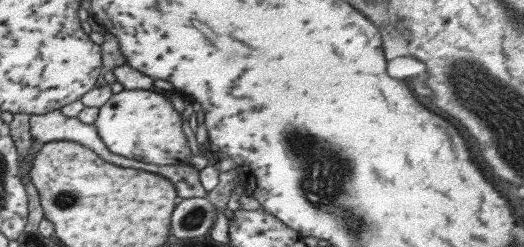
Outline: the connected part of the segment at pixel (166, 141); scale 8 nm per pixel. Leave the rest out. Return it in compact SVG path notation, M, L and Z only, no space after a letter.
M125 90L112 94L105 104L101 105L97 110L97 118L95 119L95 128L99 139L104 146L112 153L123 158L133 159L153 164L157 166L191 166L188 157L191 154L186 146L185 135L181 130L181 118L171 106L169 99L157 90Z

